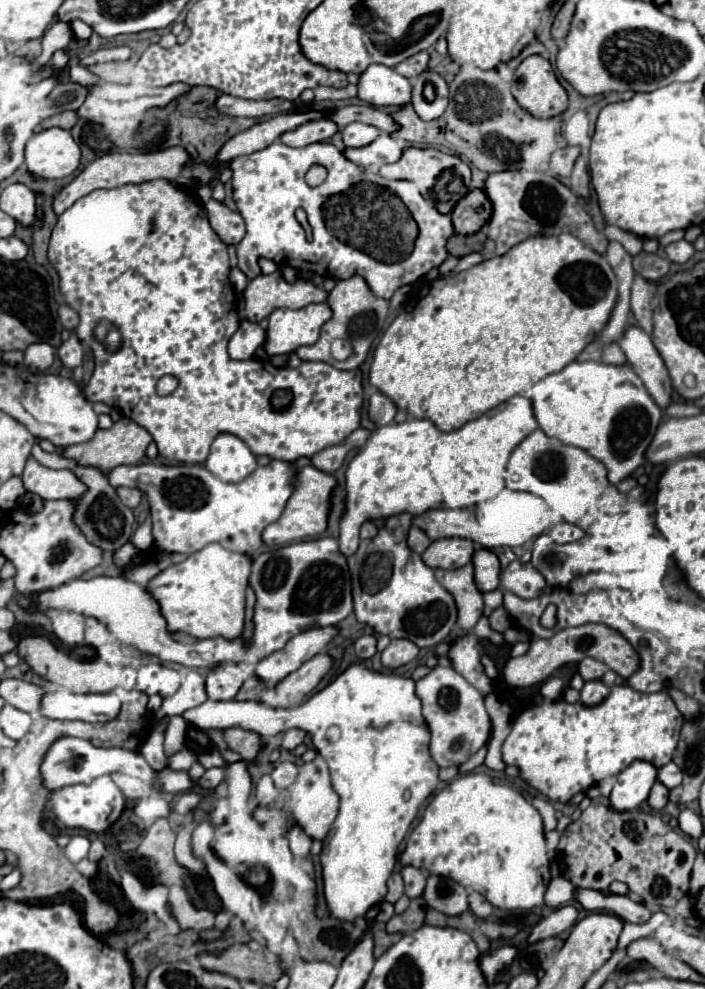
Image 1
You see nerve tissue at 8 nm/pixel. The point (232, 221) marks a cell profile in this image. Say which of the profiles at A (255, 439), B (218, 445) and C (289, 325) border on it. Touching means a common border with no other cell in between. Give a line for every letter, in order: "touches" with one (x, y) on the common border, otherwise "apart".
A: touches (213, 228)
B: apart
C: apart

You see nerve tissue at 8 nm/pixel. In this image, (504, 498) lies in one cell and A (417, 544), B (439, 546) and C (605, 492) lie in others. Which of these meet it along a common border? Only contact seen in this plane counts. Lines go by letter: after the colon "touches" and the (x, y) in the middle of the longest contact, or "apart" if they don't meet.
A: touches (422, 530)
B: touches (457, 537)
C: touches (533, 493)

